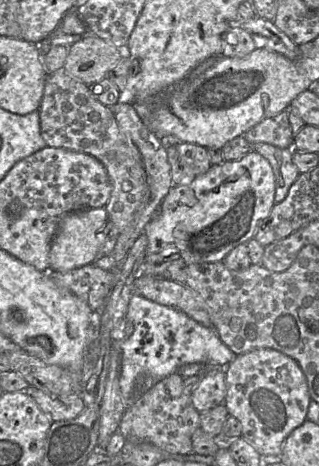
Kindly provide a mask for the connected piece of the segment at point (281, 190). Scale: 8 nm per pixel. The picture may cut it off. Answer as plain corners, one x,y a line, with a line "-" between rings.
256,143
252,145
252,150
258,152
270,163
276,181
274,202
275,204
282,202
300,175
292,160
294,149

